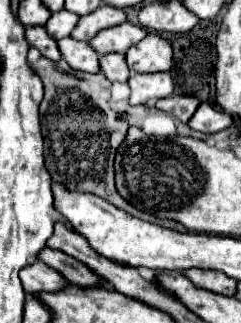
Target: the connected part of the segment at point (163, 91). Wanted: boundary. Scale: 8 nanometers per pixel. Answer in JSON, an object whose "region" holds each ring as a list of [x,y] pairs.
{"region":[[[158,72],[158,74],[132,74],[128,80],[128,86],[132,90],[130,104],[146,104],[146,100],[158,100],[166,98],[174,92],[174,80],[170,72]]]}

